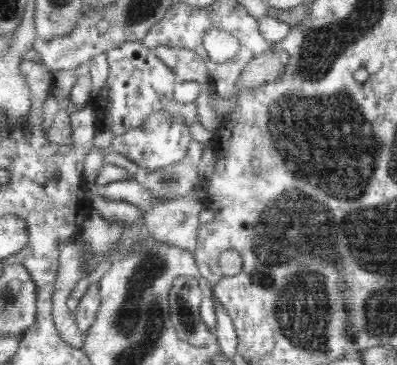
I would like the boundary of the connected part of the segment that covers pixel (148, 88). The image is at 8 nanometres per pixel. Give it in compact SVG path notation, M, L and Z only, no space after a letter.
M129 41L106 52L109 76L105 86L93 97L96 111L97 131L110 130L113 134L125 134L139 128L147 116L161 111L163 106L174 100L176 71L169 68L153 50L147 49L142 41Z

